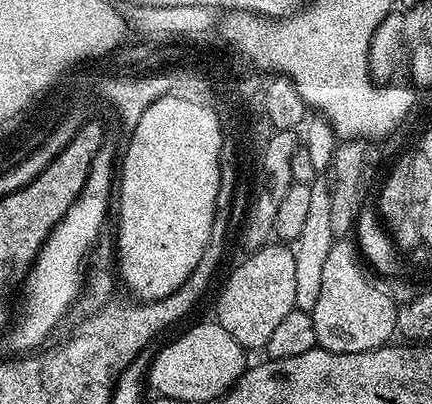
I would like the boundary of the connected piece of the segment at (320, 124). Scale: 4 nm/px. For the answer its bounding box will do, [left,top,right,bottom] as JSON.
[294,115,338,312]

